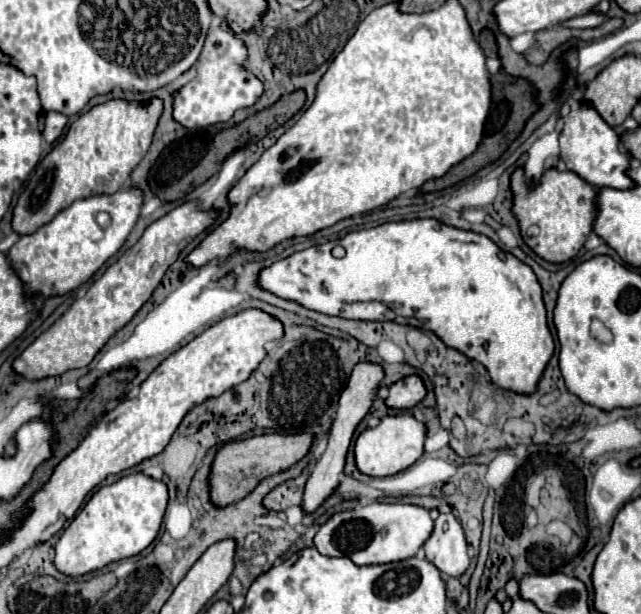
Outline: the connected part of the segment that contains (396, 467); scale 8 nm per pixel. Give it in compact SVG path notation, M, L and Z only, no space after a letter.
M397 414L385 416L377 428L367 428L359 434L355 442L355 460L357 468L367 476L391 476L397 474L411 464L415 464L423 456L423 440L427 428L413 414Z

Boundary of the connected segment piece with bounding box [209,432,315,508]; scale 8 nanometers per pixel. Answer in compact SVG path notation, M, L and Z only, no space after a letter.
M263 434L263 436L251 436L245 440L233 440L223 444L213 458L211 474L209 474L209 498L217 508L235 504L243 500L249 492L255 490L255 486L291 466L295 466L313 444L313 434Z

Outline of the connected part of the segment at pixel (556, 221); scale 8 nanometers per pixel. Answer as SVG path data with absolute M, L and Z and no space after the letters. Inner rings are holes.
M557 168L547 170L541 176L541 182L533 188L529 186L525 172L515 170L511 176L511 188L515 194L513 212L519 220L525 244L547 262L559 264L571 260L593 232L593 222L597 218L597 190L593 190L593 186L581 180L577 174L559 172ZM531 226L539 228L537 236L527 234Z

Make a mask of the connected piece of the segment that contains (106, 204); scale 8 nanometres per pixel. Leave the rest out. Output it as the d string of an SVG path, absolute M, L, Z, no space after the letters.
M129 186L123 190L117 190L115 194L97 194L97 196L87 196L81 200L75 200L69 208L61 210L49 224L43 224L37 228L33 234L21 236L13 248L7 252L13 268L25 282L27 294L41 294L45 296L55 296L55 294L67 294L69 290L85 284L113 254L119 252L119 248L125 244L129 232L133 230L139 212L143 204L143 192L137 186Z

